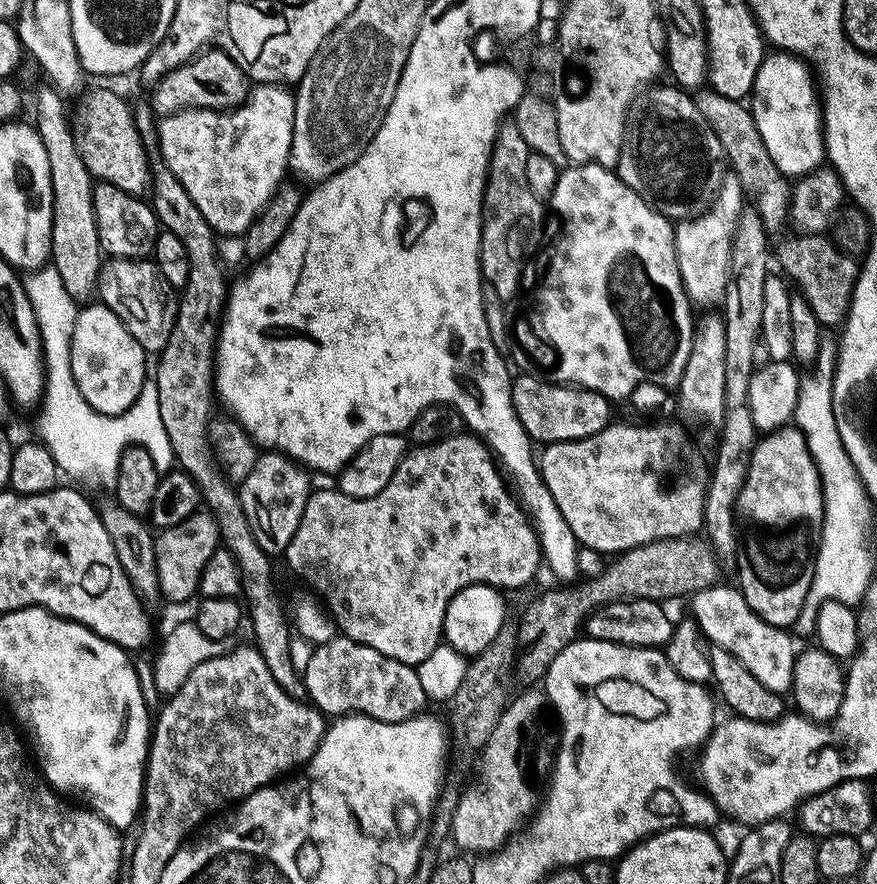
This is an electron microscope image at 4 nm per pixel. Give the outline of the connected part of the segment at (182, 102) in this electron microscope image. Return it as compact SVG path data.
M204 50L196 59L163 76L151 92L151 111L160 118L173 116L174 113L184 112L188 108L209 108L215 112L226 112L240 107L248 99L250 81L225 52Z

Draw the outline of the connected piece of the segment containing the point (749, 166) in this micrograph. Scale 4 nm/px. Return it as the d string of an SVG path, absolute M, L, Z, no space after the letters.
M701 86L691 93L694 106L706 118L710 130L718 134L718 142L722 142L722 150L730 165L731 175L737 176L740 185L749 193L760 192L754 201L761 213L785 211L790 200L790 184L781 177L778 166L774 166L774 158L770 158L770 150L766 150L766 142L762 142L762 134L758 134L758 126L752 117L752 109L739 99L731 100L718 94L711 86Z

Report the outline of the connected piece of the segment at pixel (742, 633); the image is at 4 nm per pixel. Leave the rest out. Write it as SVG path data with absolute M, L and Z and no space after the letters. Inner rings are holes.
M713 586L696 593L691 597L691 615L709 645L726 650L766 686L766 690L784 694L792 687L792 675L794 674L794 662L798 651L793 637L785 629L776 628L770 622L766 622L757 612L750 610L750 606L744 601L744 593L739 587L720 588Z

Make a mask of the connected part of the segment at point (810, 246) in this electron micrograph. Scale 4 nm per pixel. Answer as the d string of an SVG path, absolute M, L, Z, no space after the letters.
M800 234L795 238L797 240L788 240L780 248L783 275L795 287L796 284L800 287L800 292L818 323L843 325L848 307L852 304L852 291L858 275L857 261L833 244L827 235Z

